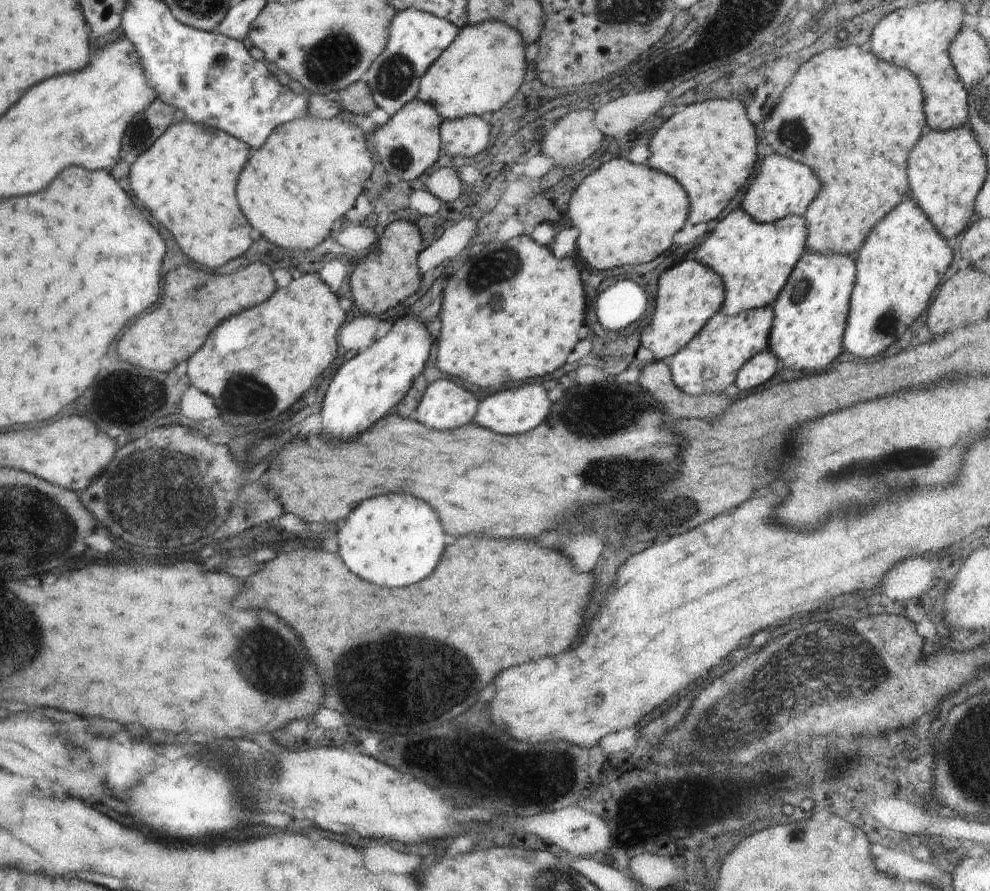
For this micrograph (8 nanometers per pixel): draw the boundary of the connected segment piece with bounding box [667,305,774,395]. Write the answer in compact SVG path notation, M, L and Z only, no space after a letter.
M773 306L765 308L754 308L750 311L738 312L736 316L728 317L720 312L710 316L710 319L704 324L701 332L694 336L693 340L674 357L667 361L671 370L674 385L688 395L704 395L714 392L724 392L724 390L733 390L733 383L736 381L736 374L744 364L752 358L768 349L768 340L773 322Z

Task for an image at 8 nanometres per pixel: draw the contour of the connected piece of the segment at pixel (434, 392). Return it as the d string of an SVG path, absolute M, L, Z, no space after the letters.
M439 379L428 384L424 398L416 408L416 420L434 430L454 430L458 426L464 426L473 421L478 410L478 402L472 392L461 388L454 380Z

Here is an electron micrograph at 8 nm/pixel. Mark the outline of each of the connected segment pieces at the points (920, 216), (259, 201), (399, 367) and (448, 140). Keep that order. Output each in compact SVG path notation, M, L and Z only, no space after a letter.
M909 195L898 208L892 208L884 220L874 224L862 248L855 255L856 281L850 296L846 330L842 336L843 349L852 353L856 359L865 360L882 354L929 308L933 293L954 260L954 250L948 246L938 230L930 223L926 214Z
M307 114L275 128L266 144L252 154L240 174L236 198L246 218L266 240L288 250L308 250L324 241L332 231L332 224L354 208L356 198L373 171L374 162L362 130L341 118L318 119Z
M414 314L396 320L383 338L376 340L366 352L344 362L334 374L322 402L322 430L332 438L352 438L384 418L406 396L414 378L424 370L432 342L435 340L428 328L418 322Z
M481 116L443 120L440 124L442 153L451 158L470 158L480 154L490 142L490 126Z

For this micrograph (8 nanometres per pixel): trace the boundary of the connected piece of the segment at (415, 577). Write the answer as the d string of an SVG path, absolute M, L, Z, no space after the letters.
M388 494L362 502L338 532L340 556L346 566L364 580L392 588L410 586L430 576L449 540L434 508L406 494Z

